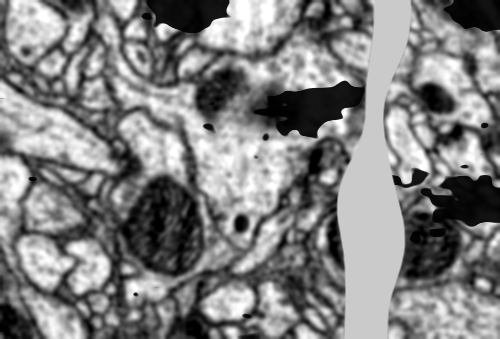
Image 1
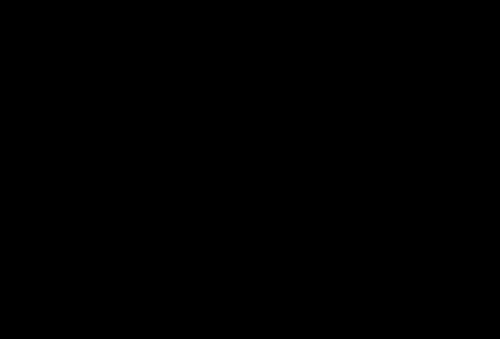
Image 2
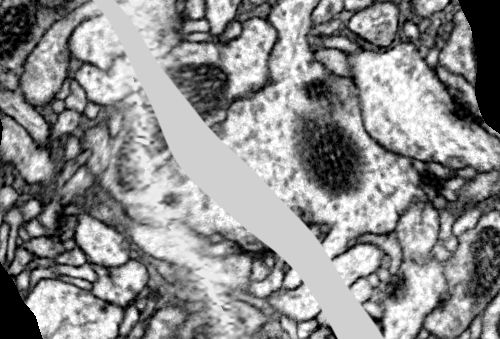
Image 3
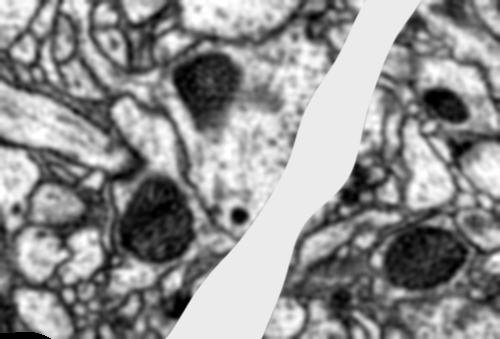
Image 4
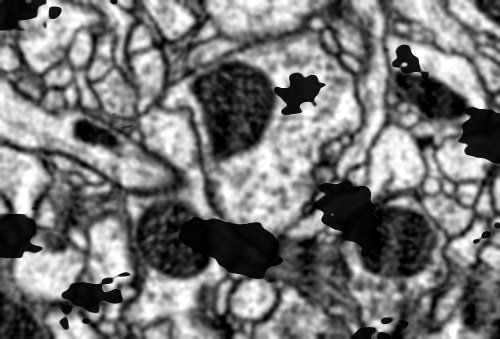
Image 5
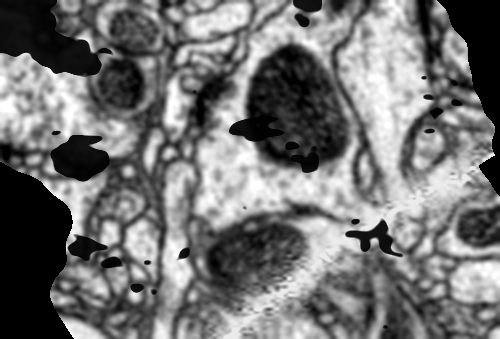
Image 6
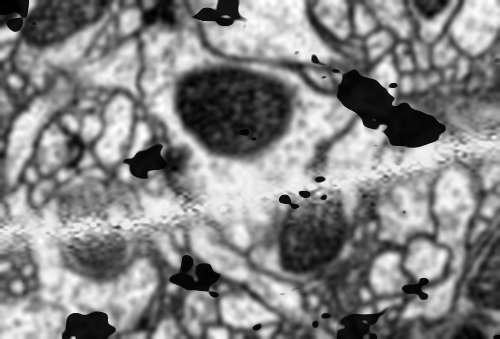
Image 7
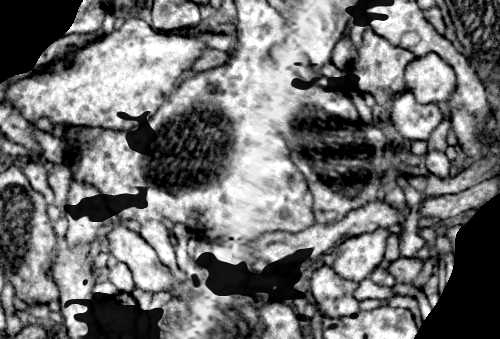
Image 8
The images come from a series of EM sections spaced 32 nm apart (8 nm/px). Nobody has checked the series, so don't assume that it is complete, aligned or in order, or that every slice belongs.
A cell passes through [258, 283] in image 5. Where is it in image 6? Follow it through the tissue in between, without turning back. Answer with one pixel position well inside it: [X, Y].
[141, 240]

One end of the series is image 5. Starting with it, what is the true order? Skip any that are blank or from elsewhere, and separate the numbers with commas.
5, 4, 1, 3, 8, 7, 6

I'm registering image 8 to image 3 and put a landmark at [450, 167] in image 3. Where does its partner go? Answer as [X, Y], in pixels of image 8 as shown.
[61, 126]

